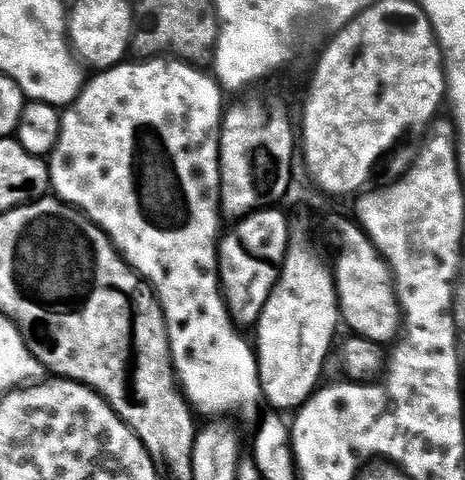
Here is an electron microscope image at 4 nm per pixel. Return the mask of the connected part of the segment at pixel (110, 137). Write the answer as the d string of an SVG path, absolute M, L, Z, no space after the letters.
M144 57L139 61L125 61L92 76L81 87L79 95L63 108L60 116L60 136L56 147L47 160L48 177L55 198L83 211L94 223L99 223L108 234L108 240L115 245L124 260L131 265L156 293L160 307L164 310L164 320L168 330L168 353L172 358L172 369L176 382L189 404L194 402L194 385L198 385L198 375L212 373L218 375L222 369L252 369L258 362L253 344L239 335L237 324L233 323L228 306L220 289L220 256L218 240L221 238L220 219L220 124L226 110L226 99L220 96L220 87L211 79L213 76L199 66L185 63L175 57Z

